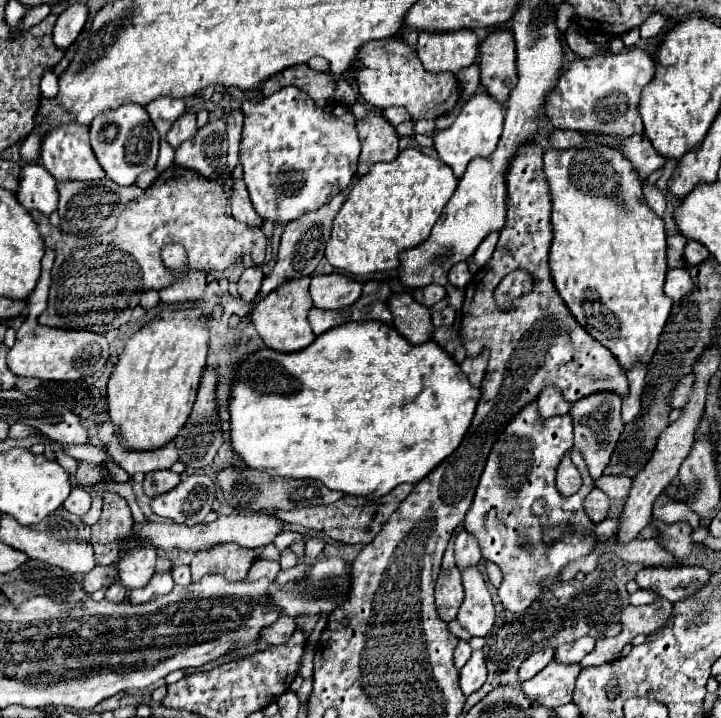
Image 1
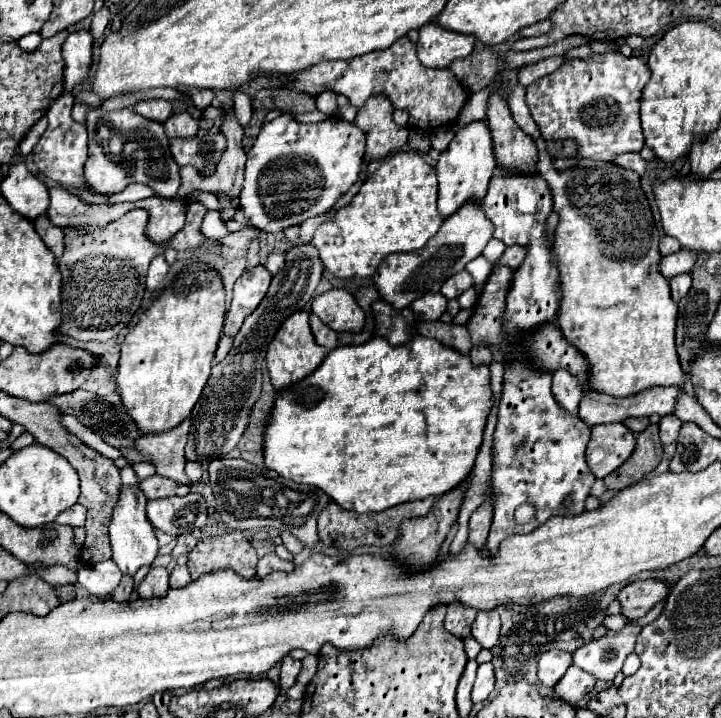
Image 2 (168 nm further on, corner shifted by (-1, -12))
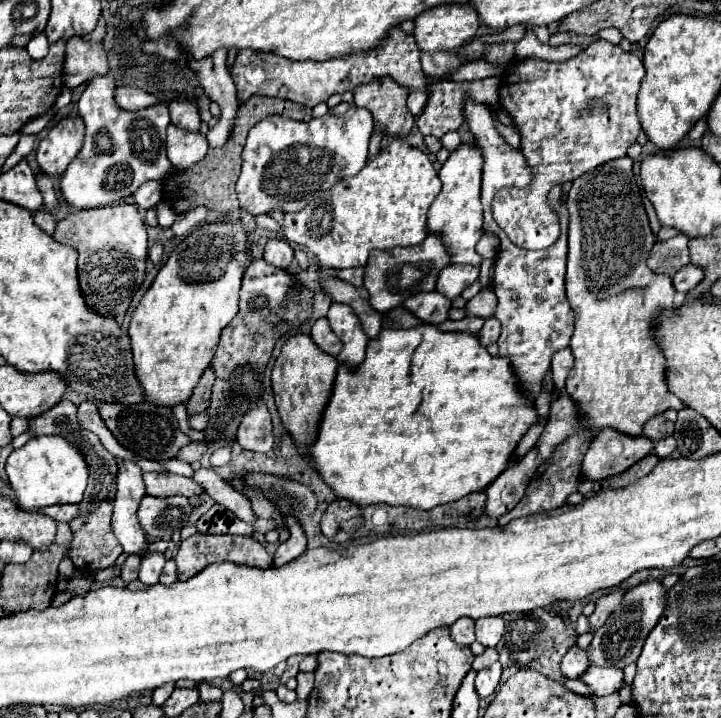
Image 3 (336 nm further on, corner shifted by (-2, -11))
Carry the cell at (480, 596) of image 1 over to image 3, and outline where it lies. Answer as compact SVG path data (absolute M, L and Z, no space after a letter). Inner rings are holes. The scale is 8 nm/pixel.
M502 617L476 619L476 641L480 641L484 647L496 647L502 633L504 633Z

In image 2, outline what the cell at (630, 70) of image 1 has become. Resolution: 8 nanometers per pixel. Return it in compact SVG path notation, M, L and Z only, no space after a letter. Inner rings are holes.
M607 50L603 54L591 52L587 58L573 58L565 60L553 74L543 76L535 80L533 84L527 86L527 106L529 112L545 140L575 140L577 144L577 154L573 158L563 158L563 156L553 156L555 170L565 172L573 166L577 166L579 160L591 158L591 160L603 160L603 162L613 162L615 156L625 154L625 152L641 152L645 140L641 132L641 122L639 122L639 96L649 80L649 68L641 58L635 56L623 56L617 50Z

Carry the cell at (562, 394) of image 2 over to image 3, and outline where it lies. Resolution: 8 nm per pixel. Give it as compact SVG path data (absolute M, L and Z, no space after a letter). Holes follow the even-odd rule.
M566 347L552 357L552 381L554 381L554 387L564 395L568 395L568 391L564 391L564 383L570 369L572 369L572 353Z

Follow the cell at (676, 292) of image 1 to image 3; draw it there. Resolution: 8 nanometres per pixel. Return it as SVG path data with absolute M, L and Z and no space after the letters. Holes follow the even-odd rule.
M688 263L686 267L682 267L674 277L672 277L672 283L676 287L678 293L686 293L690 289L694 289L704 277L704 271L692 263Z

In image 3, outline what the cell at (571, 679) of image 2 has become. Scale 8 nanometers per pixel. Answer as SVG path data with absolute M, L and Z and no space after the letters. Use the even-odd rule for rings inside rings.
M588 667L580 681L592 689L594 697L604 697L620 689L622 671L614 667Z

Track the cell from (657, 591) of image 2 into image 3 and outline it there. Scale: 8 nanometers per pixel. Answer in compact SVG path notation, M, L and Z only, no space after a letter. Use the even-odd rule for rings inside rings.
M614 589L606 595L602 595L598 601L596 601L596 611L590 615L590 625L592 625L592 633L596 629L600 629L602 623L606 623L608 615L612 615L612 611L624 601L624 593L628 589Z

